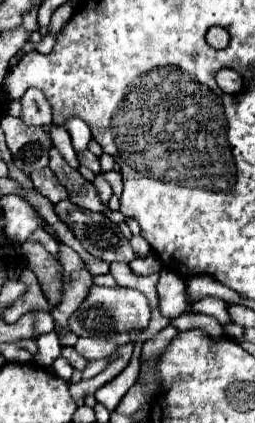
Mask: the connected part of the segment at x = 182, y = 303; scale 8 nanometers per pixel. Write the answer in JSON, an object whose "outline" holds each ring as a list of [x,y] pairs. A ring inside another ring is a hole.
{"outline":[[[163,269],[159,275],[157,293],[159,293],[159,309],[165,317],[175,319],[187,311],[189,301],[185,293],[185,281],[177,273]]]}

